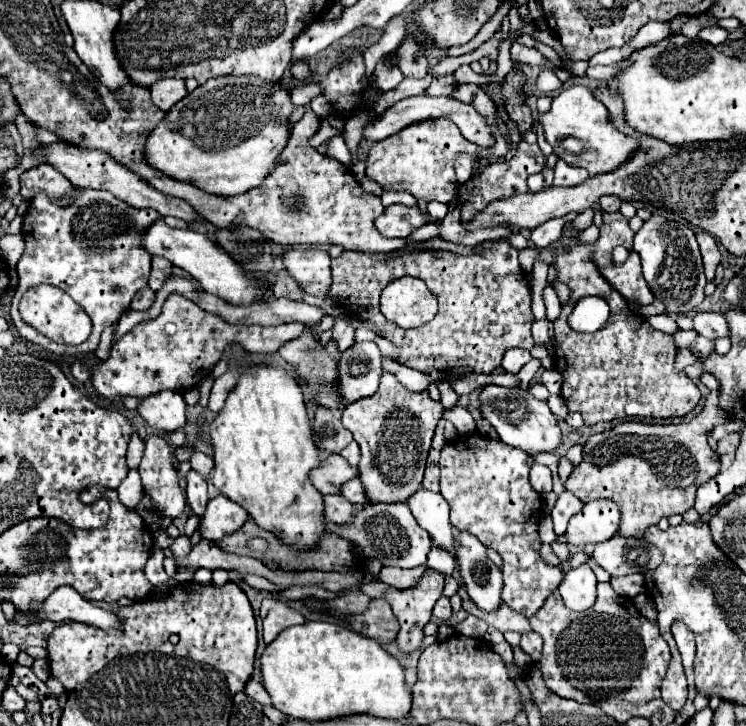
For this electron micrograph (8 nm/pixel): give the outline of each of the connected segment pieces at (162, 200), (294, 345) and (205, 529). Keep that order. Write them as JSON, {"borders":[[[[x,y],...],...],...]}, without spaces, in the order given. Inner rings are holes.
{"borders":[[[[50,144],[40,154],[46,158],[48,164],[52,164],[58,172],[62,172],[78,188],[108,190],[114,196],[118,196],[120,200],[124,200],[126,204],[134,204],[134,208],[158,210],[162,218],[176,216],[176,218],[190,222],[194,216],[198,216],[190,204],[186,204],[184,200],[178,200],[174,196],[166,196],[166,194],[158,192],[156,188],[150,188],[150,184],[146,184],[146,180],[142,180],[142,176],[138,176],[136,172],[130,172],[128,168],[122,168],[122,164],[118,164],[112,156],[106,156],[106,152],[74,148],[74,146],[64,146],[64,144]]],[[[306,330],[300,338],[290,340],[288,344],[284,344],[278,354],[292,366],[296,366],[300,370],[300,376],[306,378],[306,392],[316,396],[316,402],[326,406],[326,408],[344,408],[346,404],[338,398],[338,376],[336,376],[336,362],[340,358],[336,344],[330,340],[326,346],[320,346],[320,342],[312,336],[310,330]]],[[[218,496],[208,502],[206,514],[200,520],[200,534],[206,540],[218,542],[230,532],[242,528],[246,520],[248,520],[248,512],[242,506],[228,500],[226,496]]]]}

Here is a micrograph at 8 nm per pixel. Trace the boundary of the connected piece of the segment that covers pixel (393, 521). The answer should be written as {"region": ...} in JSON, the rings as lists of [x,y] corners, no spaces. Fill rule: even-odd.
{"region":[[[404,502],[396,504],[370,504],[356,512],[356,520],[350,526],[338,526],[332,522],[326,522],[326,530],[334,532],[362,548],[364,558],[376,558],[384,566],[398,566],[398,568],[416,568],[426,564],[428,552],[432,548],[430,536],[424,528],[418,526],[414,516],[410,516],[410,510]]]}

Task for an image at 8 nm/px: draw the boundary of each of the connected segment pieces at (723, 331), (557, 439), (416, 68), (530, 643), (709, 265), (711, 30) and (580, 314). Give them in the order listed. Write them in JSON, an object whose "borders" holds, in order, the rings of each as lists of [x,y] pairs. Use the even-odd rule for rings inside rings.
{"borders":[[[[698,312],[692,320],[694,320],[694,330],[700,336],[706,336],[710,340],[728,336],[728,324],[726,324],[726,318],[722,314],[716,314],[716,312]]],[[[484,386],[480,392],[480,412],[496,428],[498,438],[514,448],[528,452],[530,456],[542,452],[554,452],[562,444],[562,432],[556,416],[550,412],[546,402],[536,400],[528,390],[520,388],[502,388],[502,386]]],[[[408,38],[398,48],[398,68],[402,70],[404,76],[422,78],[428,74],[428,60],[424,56],[426,48],[428,44],[416,44],[412,38]]],[[[528,632],[522,636],[520,648],[530,656],[530,658],[542,658],[542,638],[536,632]]],[[[698,232],[696,234],[698,244],[700,244],[700,252],[704,258],[704,268],[706,268],[706,280],[712,282],[714,280],[714,270],[720,264],[720,250],[716,246],[714,236],[710,236],[708,232]]],[[[708,26],[708,28],[702,28],[700,34],[698,34],[704,42],[710,42],[710,44],[722,44],[726,38],[728,38],[728,30],[724,28],[718,28],[718,26]]],[[[586,296],[578,300],[572,314],[568,316],[568,324],[576,332],[596,332],[600,330],[610,316],[610,308],[604,298]]]]}

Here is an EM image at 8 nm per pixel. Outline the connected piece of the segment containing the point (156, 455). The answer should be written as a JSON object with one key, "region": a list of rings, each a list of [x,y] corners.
{"region":[[[150,436],[146,440],[140,476],[144,492],[154,500],[156,510],[162,516],[176,518],[184,512],[186,498],[178,484],[178,470],[174,468],[172,450],[162,436]]]}

